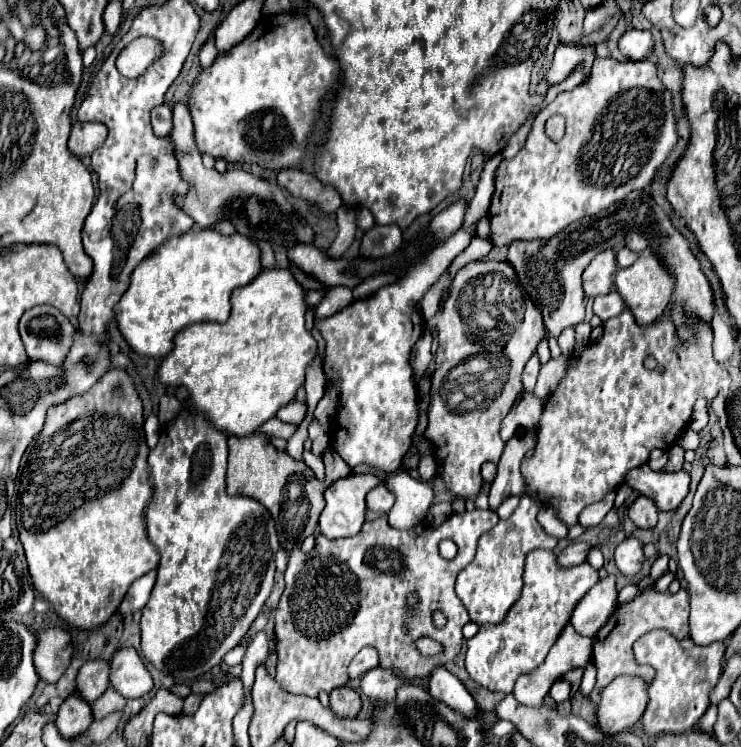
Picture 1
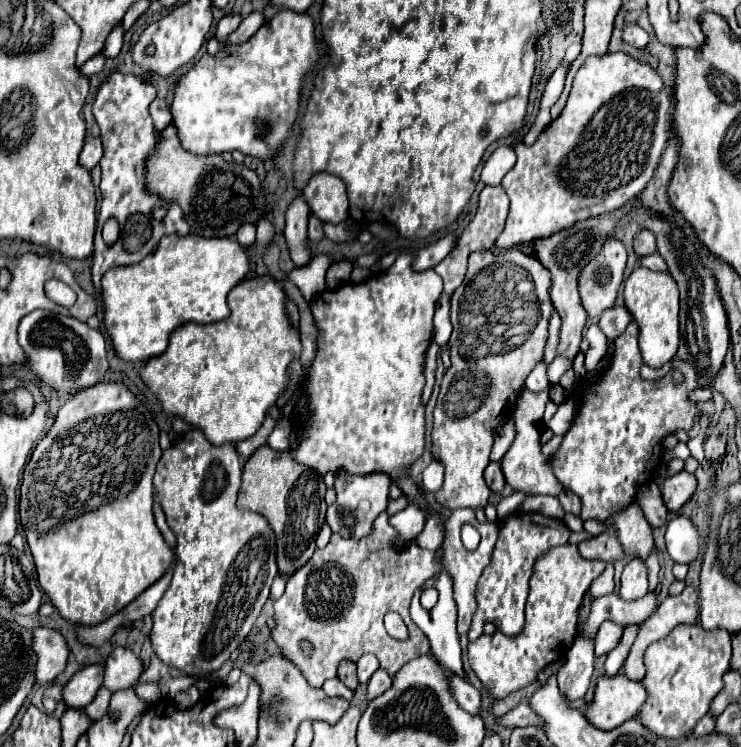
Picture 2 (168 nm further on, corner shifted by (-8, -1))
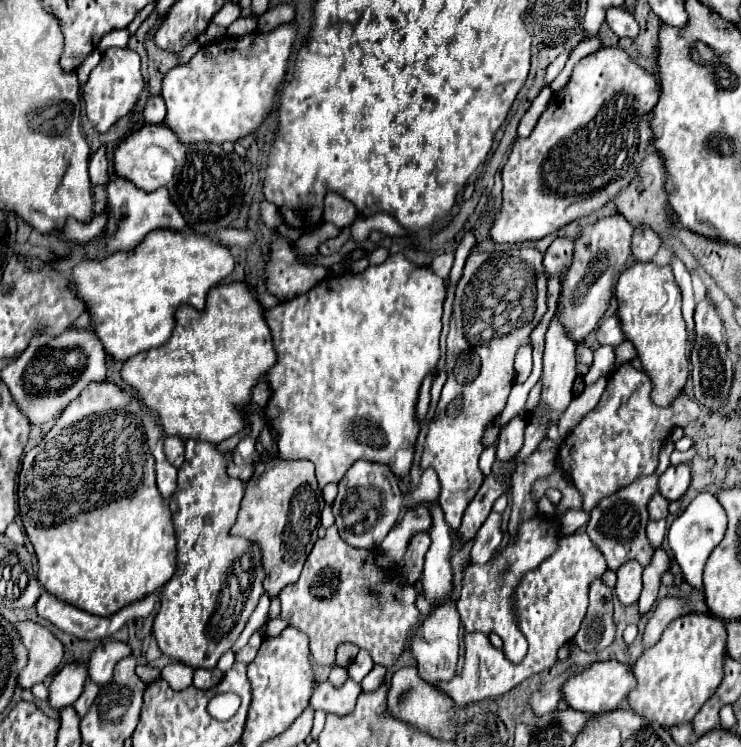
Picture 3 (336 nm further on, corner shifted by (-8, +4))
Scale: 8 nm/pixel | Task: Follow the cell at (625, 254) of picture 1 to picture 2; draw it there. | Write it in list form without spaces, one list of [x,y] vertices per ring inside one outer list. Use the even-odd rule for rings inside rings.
[[[654,253],[654,255],[646,255],[640,259],[640,265],[646,267],[646,269],[656,269],[656,271],[666,271],[666,265],[664,265],[664,259]]]

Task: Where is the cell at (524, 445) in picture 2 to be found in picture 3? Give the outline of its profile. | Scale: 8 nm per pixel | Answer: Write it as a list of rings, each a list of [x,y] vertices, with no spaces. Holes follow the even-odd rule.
[[[514,416],[502,430],[496,442],[496,456],[498,460],[512,460],[518,450],[524,444],[524,428],[526,428],[526,418],[524,416]]]

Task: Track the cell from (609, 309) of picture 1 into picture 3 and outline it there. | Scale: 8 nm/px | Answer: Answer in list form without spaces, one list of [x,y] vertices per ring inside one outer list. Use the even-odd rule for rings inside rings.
[[[616,314],[600,322],[600,326],[596,328],[596,338],[600,344],[608,344],[608,346],[618,346],[624,342],[624,334],[622,334],[620,320]]]

